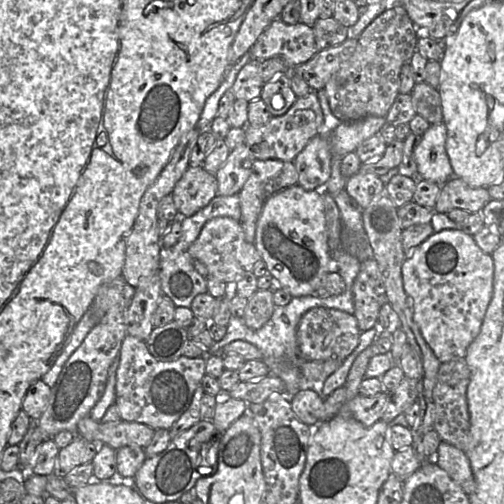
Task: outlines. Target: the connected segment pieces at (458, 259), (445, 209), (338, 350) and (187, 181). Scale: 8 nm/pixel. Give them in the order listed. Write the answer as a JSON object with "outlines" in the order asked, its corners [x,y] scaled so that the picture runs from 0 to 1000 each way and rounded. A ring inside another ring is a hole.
{"outlines":[[[[883,454],[861,460],[841,480],[829,486],[813,504],[808,504],[798,526],[800,569],[817,599],[819,633],[839,671],[875,720],[901,710],[921,710],[929,687],[952,661],[954,645],[978,581],[980,522],[974,504],[960,502],[942,480],[938,468],[913,454]]],[[[897,351],[875,367],[861,419],[887,425],[899,415],[919,415],[940,423],[954,419],[972,397],[966,373],[938,373],[917,355]]],[[[627,609],[611,615],[593,637],[589,681],[607,716],[679,718],[710,685],[714,661],[702,623],[661,611]]],[[[403,327],[375,329],[339,383],[357,431],[381,429],[411,409],[431,375],[429,347],[411,341]]]]}

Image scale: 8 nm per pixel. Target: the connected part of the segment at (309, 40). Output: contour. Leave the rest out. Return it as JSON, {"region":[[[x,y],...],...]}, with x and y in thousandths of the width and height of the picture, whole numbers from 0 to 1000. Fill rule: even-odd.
{"region":[[[546,38],[492,101],[510,121],[556,113],[571,141],[609,123],[629,103],[621,54],[597,44],[567,48],[558,38]]]}

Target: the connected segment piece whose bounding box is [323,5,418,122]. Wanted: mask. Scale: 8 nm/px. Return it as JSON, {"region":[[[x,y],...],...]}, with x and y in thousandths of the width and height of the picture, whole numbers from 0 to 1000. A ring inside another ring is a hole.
{"region":[[[794,10],[764,20],[708,73],[708,93],[696,115],[657,151],[643,173],[659,226],[679,242],[708,240],[726,232],[764,232],[792,187],[794,139],[825,99],[827,56]]]}

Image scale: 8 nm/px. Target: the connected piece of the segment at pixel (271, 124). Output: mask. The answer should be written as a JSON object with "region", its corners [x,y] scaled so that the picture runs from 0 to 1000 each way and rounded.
{"region":[[[617,179],[609,188],[589,194],[563,228],[542,230],[530,246],[516,252],[488,248],[486,286],[510,317],[552,315],[579,321],[611,282],[635,264],[641,242],[629,181]]]}

